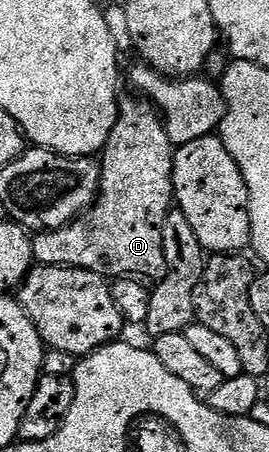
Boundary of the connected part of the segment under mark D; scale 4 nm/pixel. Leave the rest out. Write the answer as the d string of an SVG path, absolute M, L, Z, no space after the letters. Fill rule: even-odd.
M138 97L119 99L119 119L117 124L113 124L113 132L109 132L109 140L103 146L101 151L101 169L99 171L99 197L95 199L94 206L85 214L80 214L74 218L68 226L62 226L56 230L38 231L31 239L31 257L38 265L41 266L72 266L78 270L88 270L94 274L102 274L108 280L116 278L137 278L140 280L158 280L163 277L165 268L165 252L161 248L161 228L165 224L167 215L173 209L173 195L175 189L171 183L173 176L173 164L175 163L175 150L171 145L169 136L163 127L163 119L150 105L144 104Z

